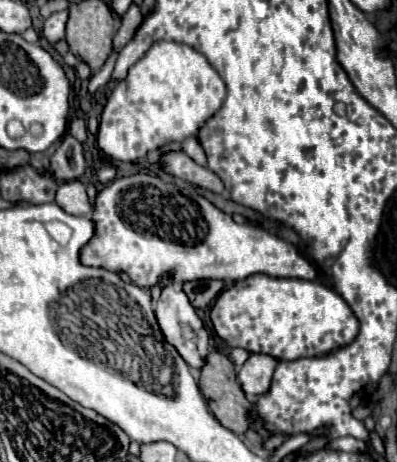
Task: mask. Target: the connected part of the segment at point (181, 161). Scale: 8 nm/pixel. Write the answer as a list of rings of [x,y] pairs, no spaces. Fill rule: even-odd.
[[[172,152],[168,156],[162,158],[164,160],[164,172],[170,174],[170,176],[176,176],[180,180],[186,180],[194,186],[202,186],[202,188],[208,188],[216,194],[224,192],[224,184],[222,180],[210,170],[210,168],[204,168],[200,164],[196,164],[186,152]]]

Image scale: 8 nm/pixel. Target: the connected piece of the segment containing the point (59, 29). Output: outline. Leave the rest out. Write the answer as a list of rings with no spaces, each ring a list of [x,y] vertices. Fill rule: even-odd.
[[[62,10],[62,12],[56,12],[52,14],[46,22],[44,22],[44,38],[54,44],[56,40],[62,40],[64,38],[64,28],[66,28],[66,22],[68,22],[68,10]]]

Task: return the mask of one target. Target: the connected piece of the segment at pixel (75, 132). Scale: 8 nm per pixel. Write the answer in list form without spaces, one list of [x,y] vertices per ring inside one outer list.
[[[74,118],[72,122],[70,122],[70,134],[80,142],[80,144],[84,144],[86,140],[88,140],[88,130],[86,130],[86,122],[84,120],[78,120],[78,118]]]

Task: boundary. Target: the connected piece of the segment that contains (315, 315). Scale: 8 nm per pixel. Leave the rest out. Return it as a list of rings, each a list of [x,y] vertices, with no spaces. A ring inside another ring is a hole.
[[[254,274],[226,288],[216,298],[210,318],[216,334],[230,348],[240,346],[250,354],[268,354],[284,362],[328,356],[350,346],[360,332],[358,318],[332,288],[300,278],[270,278],[264,274]]]

